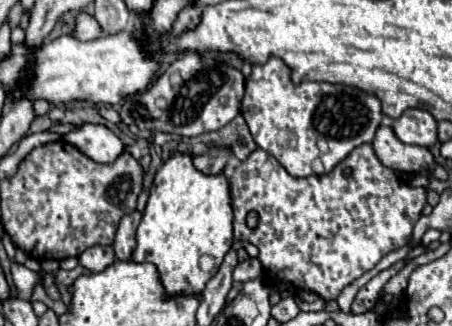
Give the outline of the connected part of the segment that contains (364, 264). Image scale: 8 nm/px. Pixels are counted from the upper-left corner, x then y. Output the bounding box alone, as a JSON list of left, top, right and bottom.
[230,144,426,302]

